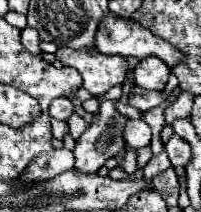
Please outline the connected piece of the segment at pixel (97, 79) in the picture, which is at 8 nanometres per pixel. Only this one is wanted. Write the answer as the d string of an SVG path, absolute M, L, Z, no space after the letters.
M57 49L55 57L67 65L75 67L83 77L83 87L93 95L105 95L113 85L121 85L127 73L125 57L109 57L97 49Z

